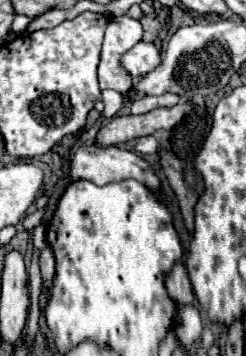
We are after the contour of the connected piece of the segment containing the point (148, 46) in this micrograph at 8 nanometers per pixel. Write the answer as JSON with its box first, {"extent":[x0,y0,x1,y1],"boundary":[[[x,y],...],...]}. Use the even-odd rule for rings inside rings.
{"extent":[122,42,160,78],"boundary":[[[138,42],[122,56],[122,66],[130,72],[132,78],[152,72],[160,64],[160,50],[152,42]]]}

